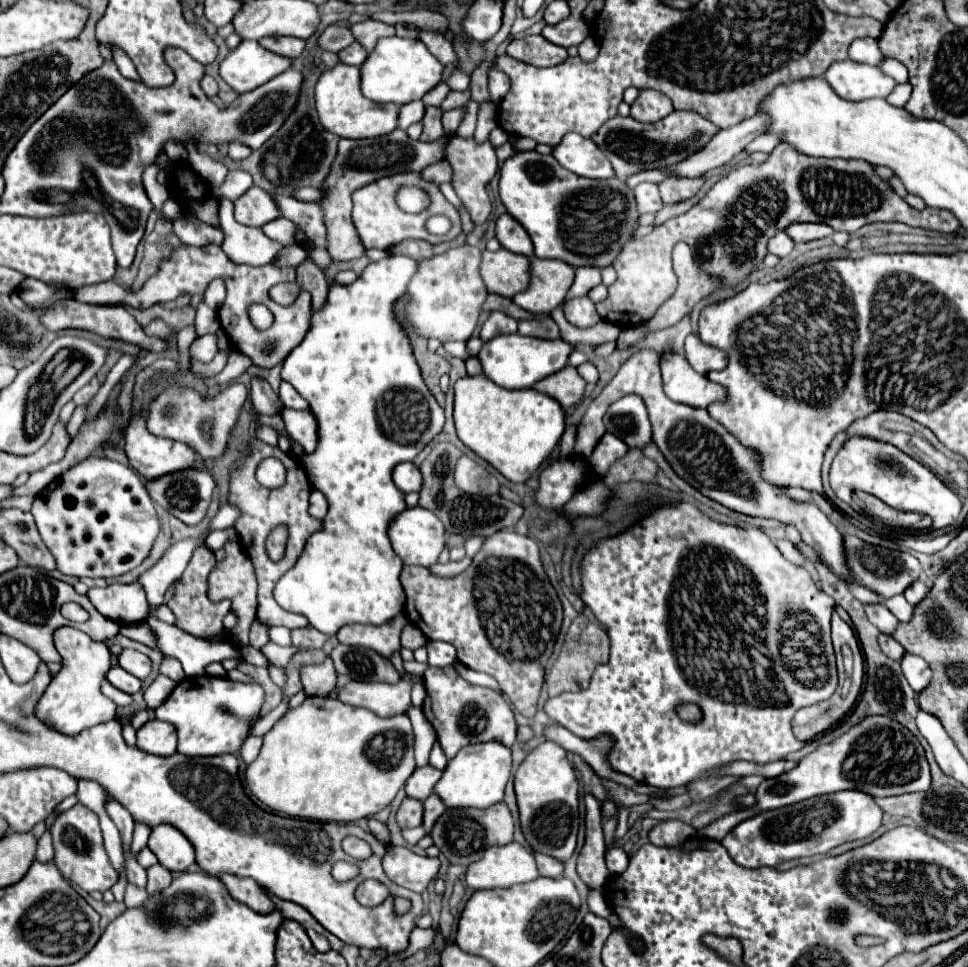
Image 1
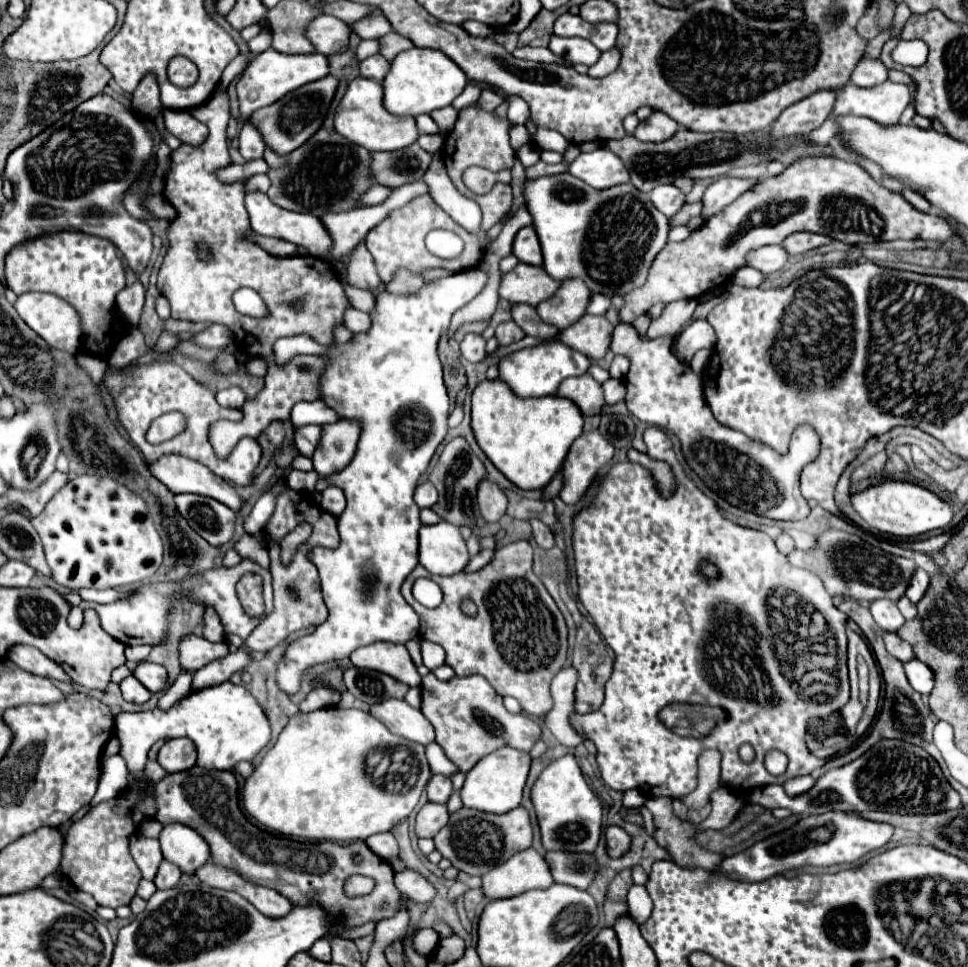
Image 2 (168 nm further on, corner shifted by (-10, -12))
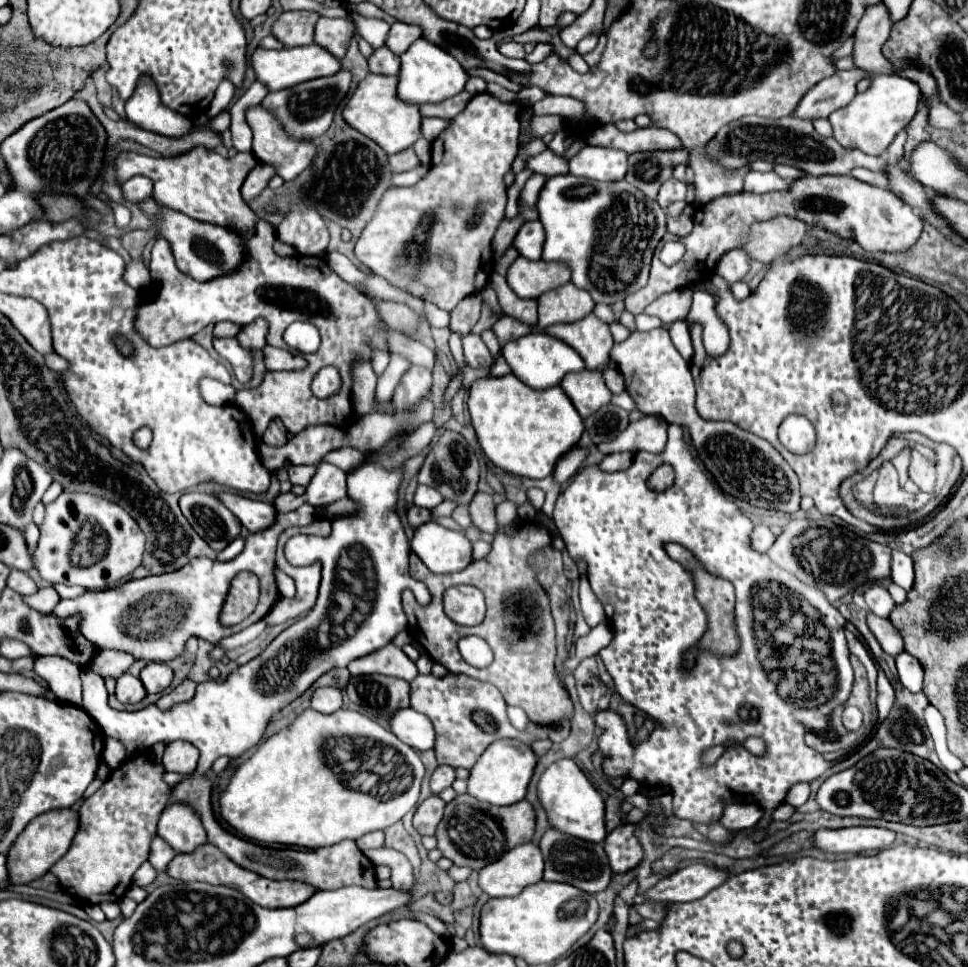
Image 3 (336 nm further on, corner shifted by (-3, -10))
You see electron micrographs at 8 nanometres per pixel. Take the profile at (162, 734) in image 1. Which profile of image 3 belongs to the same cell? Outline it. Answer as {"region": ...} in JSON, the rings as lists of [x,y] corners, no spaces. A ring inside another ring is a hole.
{"region":[[[173,741],[165,745],[165,753],[163,753],[165,771],[191,775],[197,769],[197,759],[199,759],[197,747],[187,741]]]}

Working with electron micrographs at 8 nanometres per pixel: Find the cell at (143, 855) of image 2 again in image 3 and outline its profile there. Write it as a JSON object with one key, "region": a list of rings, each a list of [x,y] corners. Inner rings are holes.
{"region":[[[145,861],[145,863],[135,871],[135,875],[133,875],[133,883],[139,885],[139,887],[145,887],[145,885],[153,883],[155,877],[157,877],[157,871],[151,867],[149,861]]]}

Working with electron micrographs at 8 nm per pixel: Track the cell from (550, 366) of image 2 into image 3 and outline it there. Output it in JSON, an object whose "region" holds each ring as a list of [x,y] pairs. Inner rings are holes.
{"region":[[[529,333],[529,335],[523,335],[523,337],[507,343],[501,353],[507,359],[507,363],[511,365],[511,371],[525,385],[529,385],[533,389],[555,387],[555,385],[561,383],[561,379],[567,373],[583,371],[585,369],[585,363],[583,363],[583,359],[579,357],[579,353],[575,349],[571,349],[565,341],[561,341],[561,339],[553,337],[553,335],[547,335],[547,333]]]}

